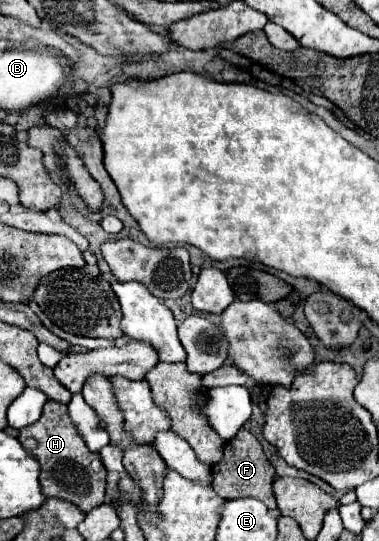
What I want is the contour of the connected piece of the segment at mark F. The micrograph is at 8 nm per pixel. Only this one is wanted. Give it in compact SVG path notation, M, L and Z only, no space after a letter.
M241 428L237 436L225 444L223 458L213 466L213 488L221 498L237 500L237 498L251 496L251 498L261 500L269 510L277 508L275 496L271 490L273 478L275 478L275 468L269 464L267 456L263 454L259 440L245 428Z

